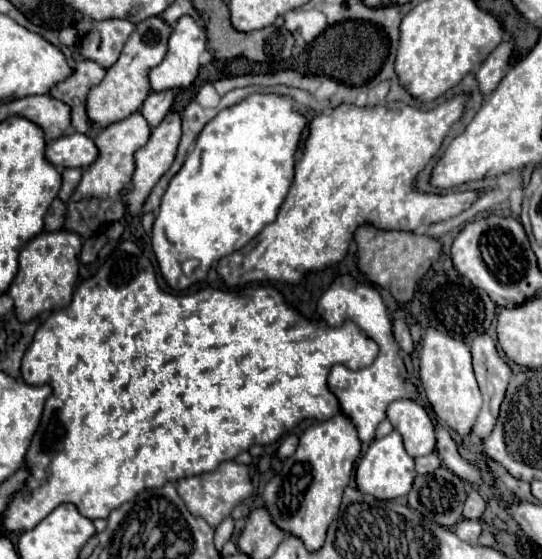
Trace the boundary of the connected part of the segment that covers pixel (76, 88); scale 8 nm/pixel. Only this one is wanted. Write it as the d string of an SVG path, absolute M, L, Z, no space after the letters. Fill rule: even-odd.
M78 61L70 73L70 77L66 77L64 81L56 83L48 95L56 97L58 101L64 101L66 105L70 105L72 109L72 121L70 125L78 131L78 133L90 133L90 121L86 117L86 93L98 85L104 79L106 71L94 63L94 61Z

